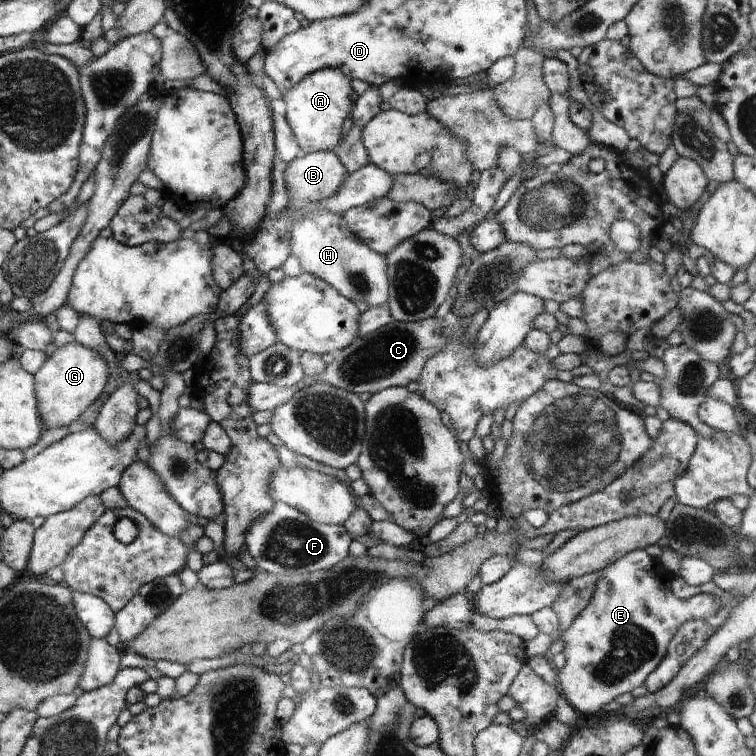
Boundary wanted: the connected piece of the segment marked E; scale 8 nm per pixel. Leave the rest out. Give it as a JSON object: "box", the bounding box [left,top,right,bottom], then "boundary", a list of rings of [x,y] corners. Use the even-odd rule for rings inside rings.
{"box":[557,549,718,722],"boundary":[[[646,549],[628,551],[622,558],[599,571],[599,579],[590,600],[562,636],[566,642],[563,650],[566,663],[557,670],[560,680],[558,690],[577,714],[584,714],[585,722],[600,716],[601,708],[608,702],[644,684],[645,678],[662,662],[669,642],[680,625],[693,618],[712,616],[718,610],[717,598],[708,593],[689,598],[677,597],[671,589],[674,577],[660,560],[648,555]]]}

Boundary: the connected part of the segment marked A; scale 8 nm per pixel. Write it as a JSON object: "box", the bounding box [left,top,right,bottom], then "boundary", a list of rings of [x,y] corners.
{"box":[283,68,353,154],"boundary":[[[323,68],[305,76],[283,93],[285,117],[303,154],[330,151],[339,143],[342,124],[353,110],[351,82],[339,68]]]}

